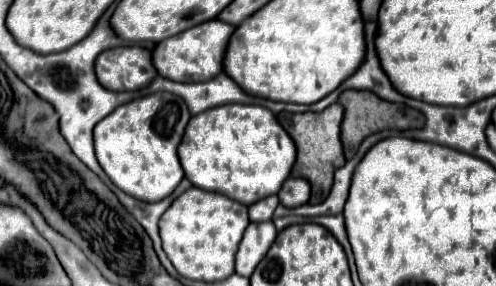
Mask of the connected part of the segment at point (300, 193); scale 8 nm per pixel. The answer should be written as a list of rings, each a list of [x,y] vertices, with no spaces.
[[[289,178],[283,184],[283,188],[279,190],[279,200],[287,208],[297,208],[297,206],[307,204],[309,194],[311,194],[311,186],[309,186],[307,180],[303,180],[303,178]]]

